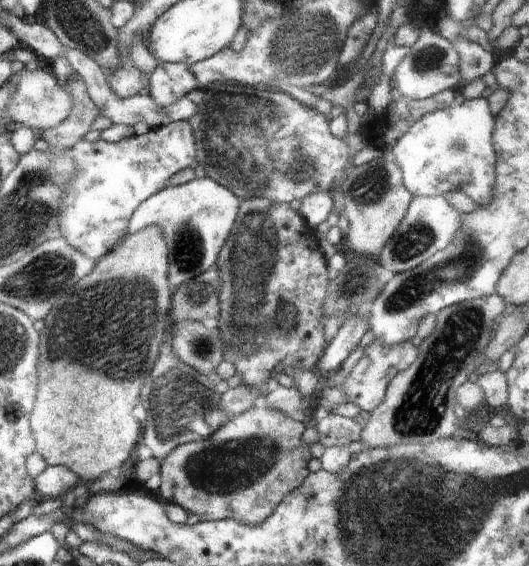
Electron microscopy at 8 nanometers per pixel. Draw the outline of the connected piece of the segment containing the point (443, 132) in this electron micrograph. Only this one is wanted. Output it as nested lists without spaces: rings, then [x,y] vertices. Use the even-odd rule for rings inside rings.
[[[483,97],[420,118],[390,148],[401,169],[404,187],[418,197],[448,198],[452,191],[463,190],[477,205],[488,205],[493,198],[496,177],[495,118]]]

